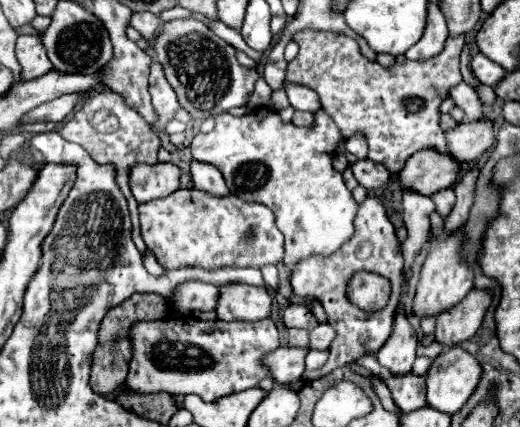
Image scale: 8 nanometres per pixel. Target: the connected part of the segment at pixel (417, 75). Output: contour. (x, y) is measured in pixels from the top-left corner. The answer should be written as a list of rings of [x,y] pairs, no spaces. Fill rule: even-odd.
[[[300,31],[294,41],[300,45],[300,53],[288,63],[286,81],[314,89],[322,109],[340,127],[344,139],[354,131],[364,131],[370,147],[368,159],[396,175],[408,157],[422,149],[446,153],[446,135],[440,129],[440,103],[452,87],[462,83],[460,53],[464,37],[446,39],[444,49],[434,57],[424,61],[396,61],[390,67],[366,59],[358,43],[344,35]]]

